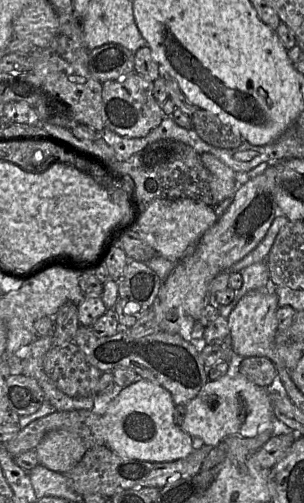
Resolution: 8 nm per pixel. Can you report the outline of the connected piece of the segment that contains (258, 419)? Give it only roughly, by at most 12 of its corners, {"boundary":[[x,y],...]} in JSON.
{"boundary":[[208,380],[181,429],[207,447],[252,438],[272,421],[268,388]]}

